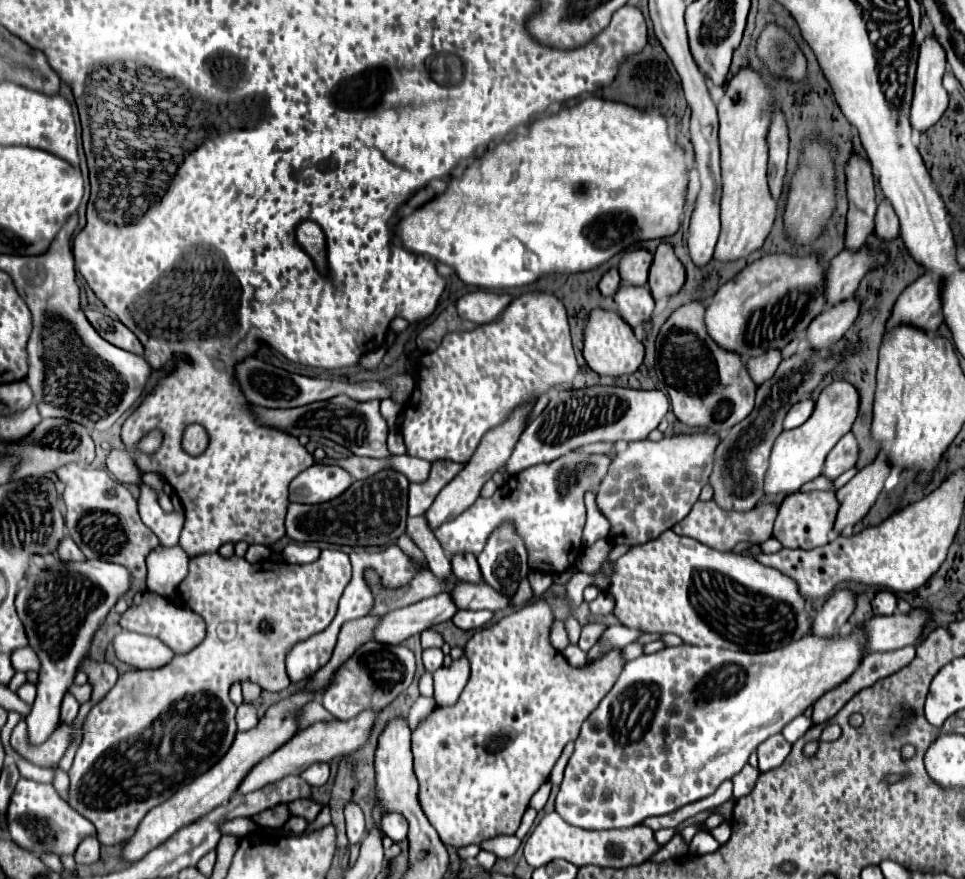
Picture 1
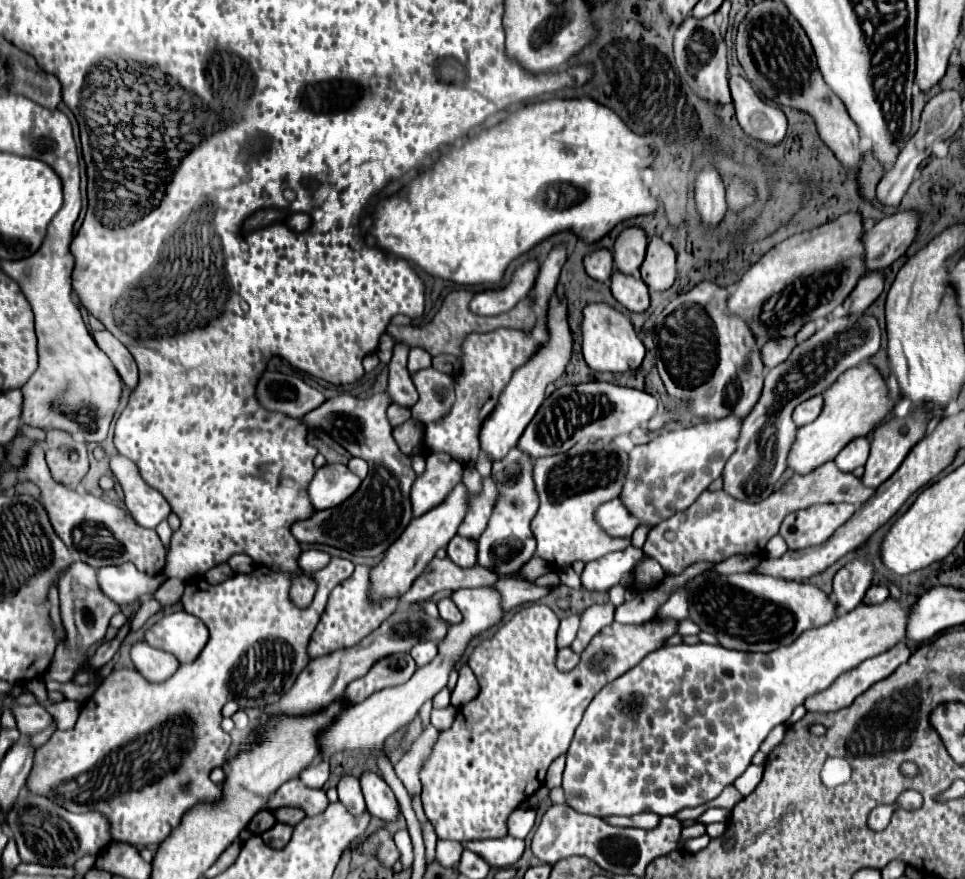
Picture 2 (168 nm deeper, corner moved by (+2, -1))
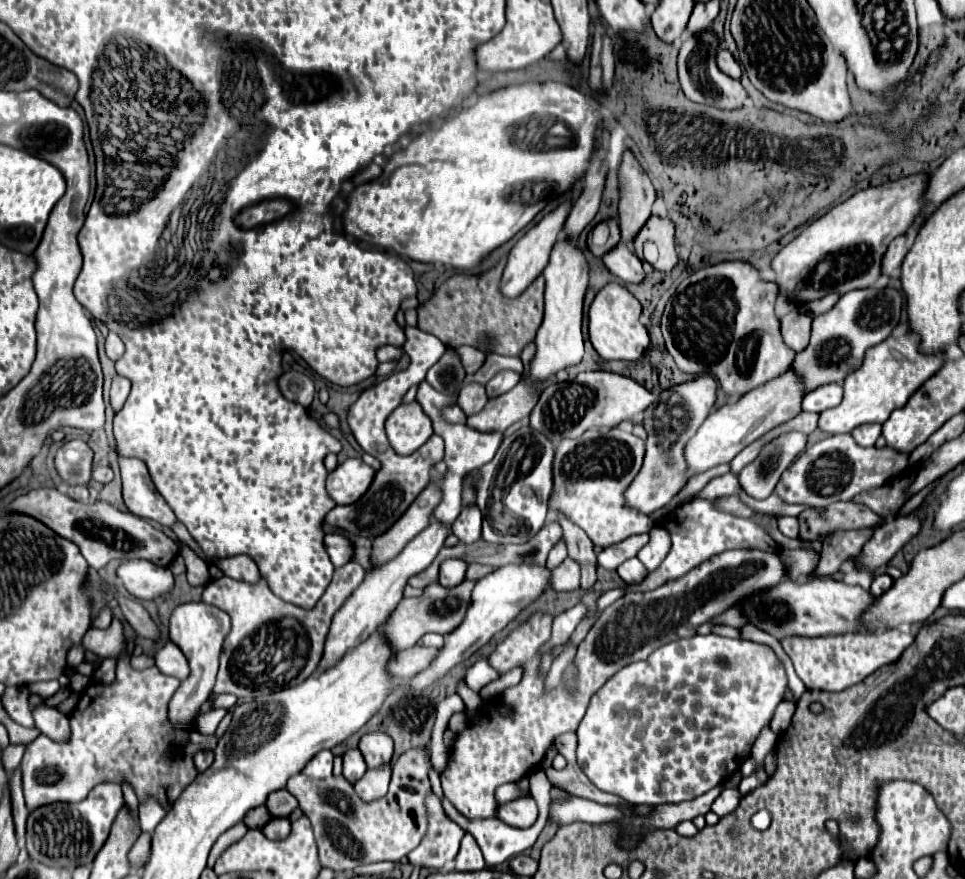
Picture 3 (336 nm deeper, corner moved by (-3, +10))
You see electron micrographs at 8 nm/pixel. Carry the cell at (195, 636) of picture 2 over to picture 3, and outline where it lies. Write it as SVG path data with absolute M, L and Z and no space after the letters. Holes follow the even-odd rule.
M185 603L173 611L171 621L169 621L169 637L185 653L191 667L191 677L181 681L179 689L169 701L169 717L173 725L183 725L183 721L191 721L201 709L201 705L207 701L215 685L215 675L219 669L219 655L221 655L223 641L229 631L231 631L229 615L213 605Z

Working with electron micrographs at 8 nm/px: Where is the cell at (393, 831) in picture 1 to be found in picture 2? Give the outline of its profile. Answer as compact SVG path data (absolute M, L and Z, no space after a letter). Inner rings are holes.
M372 772L360 778L360 786L364 792L366 810L372 816L380 818L384 824L394 824L400 816L400 804L394 792L390 790L390 786L378 774L372 774Z

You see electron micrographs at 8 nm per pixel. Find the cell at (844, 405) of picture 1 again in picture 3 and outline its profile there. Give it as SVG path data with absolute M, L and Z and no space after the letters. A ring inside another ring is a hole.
M907 331L905 335L901 337L887 337L883 343L867 349L865 353L865 359L863 359L863 365L853 371L847 379L845 379L845 385L843 385L843 401L839 407L833 407L833 409L827 409L821 413L819 417L819 429L823 429L825 433L851 433L851 429L863 425L863 423L885 423L887 417L895 411L895 409L901 409L907 399L931 377L935 375L943 365L943 357L927 357L925 353L919 353L919 337L915 337L915 333Z

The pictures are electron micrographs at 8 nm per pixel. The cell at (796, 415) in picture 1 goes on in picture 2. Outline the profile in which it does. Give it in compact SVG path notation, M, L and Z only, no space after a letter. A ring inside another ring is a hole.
M814 396L814 398L804 400L802 404L796 406L796 410L792 414L792 420L794 420L796 426L804 426L804 424L816 420L820 410L822 410L822 396Z

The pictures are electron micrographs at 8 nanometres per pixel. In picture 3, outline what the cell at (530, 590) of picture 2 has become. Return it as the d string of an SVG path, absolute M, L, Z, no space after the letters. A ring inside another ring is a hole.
M567 557L559 567L553 569L551 587L555 591L575 591L579 589L579 579L581 579L581 563Z

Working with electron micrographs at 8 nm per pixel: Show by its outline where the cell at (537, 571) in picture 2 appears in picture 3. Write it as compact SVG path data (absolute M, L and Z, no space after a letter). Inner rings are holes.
M561 539L559 545L555 545L555 549L551 549L549 559L547 559L547 565L555 569L565 557L567 557L567 545L565 545L565 539Z

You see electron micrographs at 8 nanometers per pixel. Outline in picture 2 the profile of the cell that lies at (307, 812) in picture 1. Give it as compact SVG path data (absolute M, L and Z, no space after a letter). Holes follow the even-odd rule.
M286 806L286 808L278 808L278 810L274 810L274 816L276 816L278 822L284 822L284 824L290 824L290 826L296 826L306 814L302 814L300 808L290 808L290 806Z

